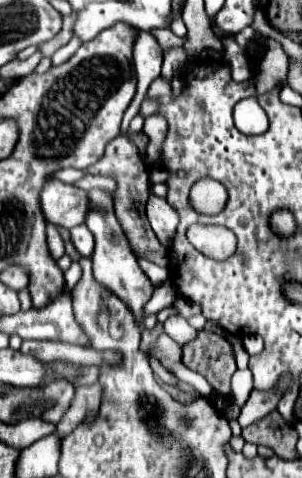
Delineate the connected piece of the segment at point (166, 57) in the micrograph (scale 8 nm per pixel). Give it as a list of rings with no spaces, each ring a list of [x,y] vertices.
[[[182,47],[172,48],[163,54],[163,63],[161,68],[161,76],[171,83],[174,71],[185,64],[188,55]]]

